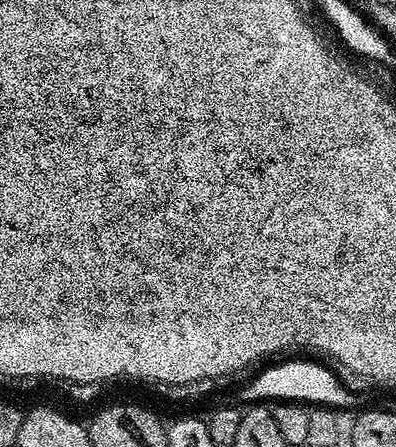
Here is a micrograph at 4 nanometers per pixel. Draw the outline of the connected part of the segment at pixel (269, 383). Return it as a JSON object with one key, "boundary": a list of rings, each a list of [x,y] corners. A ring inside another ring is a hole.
{"boundary":[[[292,357],[263,370],[255,376],[239,393],[244,404],[268,401],[298,401],[300,404],[334,408],[339,411],[357,406],[362,396],[346,387],[328,366],[307,357]]]}

